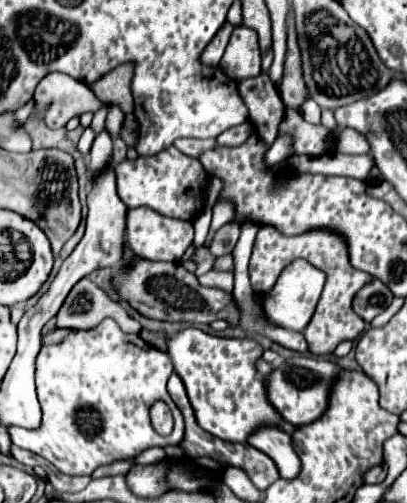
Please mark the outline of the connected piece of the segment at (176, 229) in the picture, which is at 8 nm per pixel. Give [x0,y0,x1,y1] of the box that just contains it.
[127,206,193,262]

